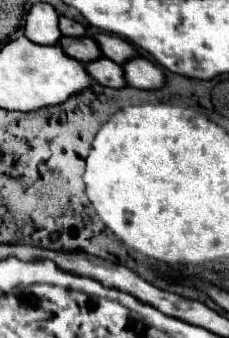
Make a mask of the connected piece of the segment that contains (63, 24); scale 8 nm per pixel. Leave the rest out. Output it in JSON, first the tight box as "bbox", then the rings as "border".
{"bbox":[60,16,86,36],"border":[[[60,16],[60,32],[64,36],[84,36],[86,34],[86,28],[82,24],[78,24],[76,20],[72,18],[66,18],[66,16]]]}

